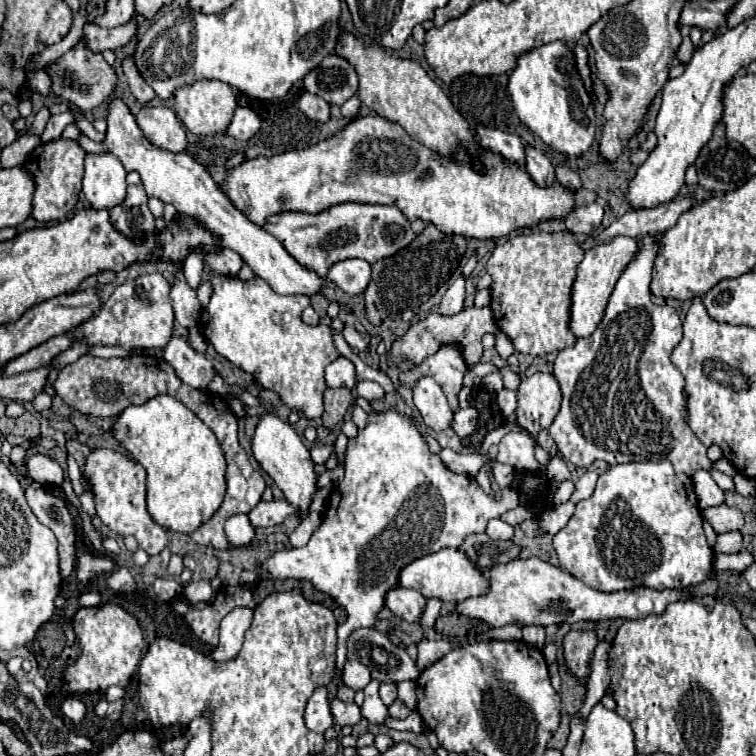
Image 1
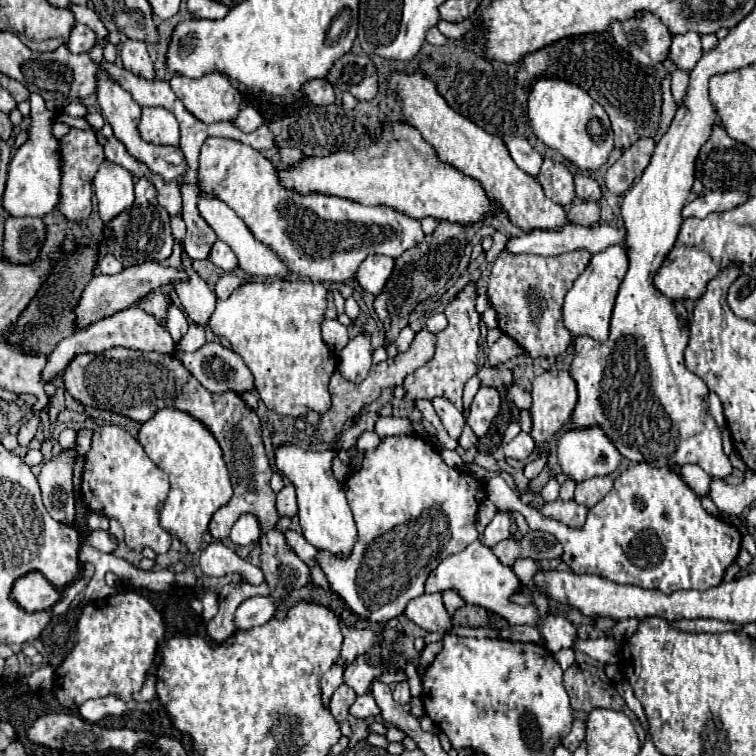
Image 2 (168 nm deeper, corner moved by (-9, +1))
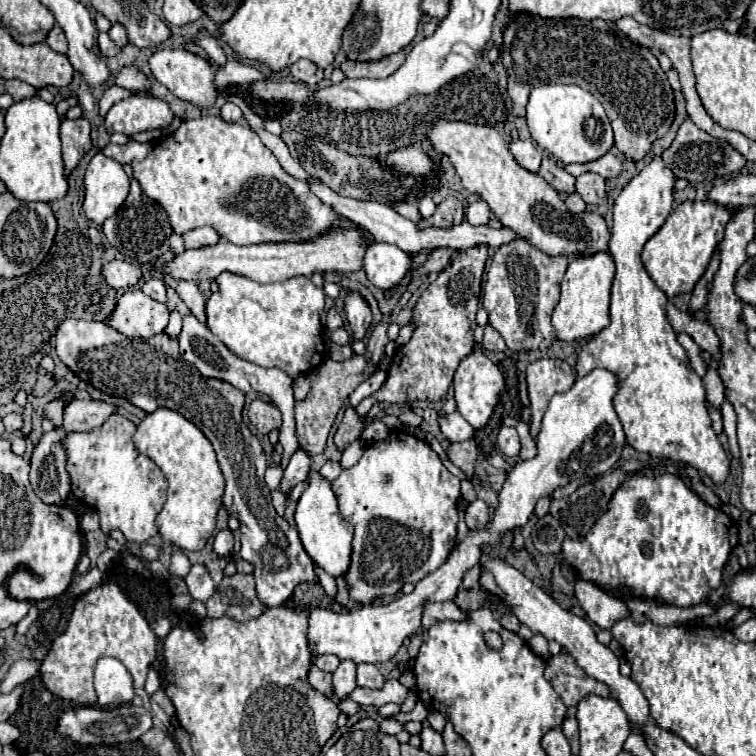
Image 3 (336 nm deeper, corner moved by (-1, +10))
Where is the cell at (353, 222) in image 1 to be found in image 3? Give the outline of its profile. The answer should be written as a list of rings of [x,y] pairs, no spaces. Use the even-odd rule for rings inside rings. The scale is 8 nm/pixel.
[[[200,117],[182,121],[182,125],[156,141],[126,145],[108,143],[102,153],[118,163],[128,163],[132,167],[132,177],[140,183],[140,189],[158,201],[170,217],[174,233],[186,233],[190,229],[212,225],[220,237],[226,237],[234,245],[252,243],[282,243],[282,241],[306,241],[334,225],[354,225],[352,221],[338,215],[334,209],[326,207],[304,181],[290,177],[274,153],[262,145],[260,137],[250,129],[248,123],[226,123],[220,117]]]

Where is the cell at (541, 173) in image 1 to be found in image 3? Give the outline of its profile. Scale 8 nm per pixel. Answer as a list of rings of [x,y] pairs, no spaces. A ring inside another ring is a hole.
[[[548,157],[542,161],[542,167],[540,167],[540,173],[538,173],[538,175],[540,175],[542,179],[546,179],[546,183],[552,185],[558,193],[570,195],[570,193],[576,191],[576,187],[574,187],[576,179],[574,179],[572,175],[568,175],[558,163],[554,163],[554,161],[548,159]]]

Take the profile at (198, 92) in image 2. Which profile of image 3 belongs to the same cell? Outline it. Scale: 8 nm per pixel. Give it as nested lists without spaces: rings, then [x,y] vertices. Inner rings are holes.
[[[158,49],[158,51],[154,51],[150,55],[148,67],[150,67],[152,75],[156,77],[156,81],[162,83],[178,99],[190,101],[190,103],[200,105],[200,107],[212,107],[216,103],[218,93],[216,93],[216,89],[212,85],[214,69],[206,59],[202,59],[202,57],[194,55],[194,53],[188,53],[184,49]]]

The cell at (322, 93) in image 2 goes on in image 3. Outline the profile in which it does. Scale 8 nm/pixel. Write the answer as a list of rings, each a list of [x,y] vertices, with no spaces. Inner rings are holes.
[[[300,59],[300,61],[292,63],[292,65],[290,65],[290,75],[292,75],[296,81],[302,81],[302,83],[306,83],[306,85],[310,85],[310,87],[318,85],[318,83],[324,79],[322,69],[318,69],[318,67],[316,67],[312,61],[308,61],[308,59]]]

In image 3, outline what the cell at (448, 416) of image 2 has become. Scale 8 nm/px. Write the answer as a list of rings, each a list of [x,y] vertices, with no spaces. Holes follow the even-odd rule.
[[[458,411],[440,417],[438,423],[440,423],[440,429],[442,429],[442,433],[446,435],[446,439],[450,443],[468,441],[468,439],[474,437],[474,427]]]

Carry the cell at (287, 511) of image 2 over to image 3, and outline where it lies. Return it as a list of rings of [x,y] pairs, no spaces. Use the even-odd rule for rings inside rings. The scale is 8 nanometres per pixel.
[[[298,449],[292,455],[288,467],[284,469],[284,477],[282,477],[282,483],[280,483],[282,493],[286,493],[286,487],[294,487],[294,483],[300,483],[308,477],[310,463],[312,463],[312,457],[304,449]]]

